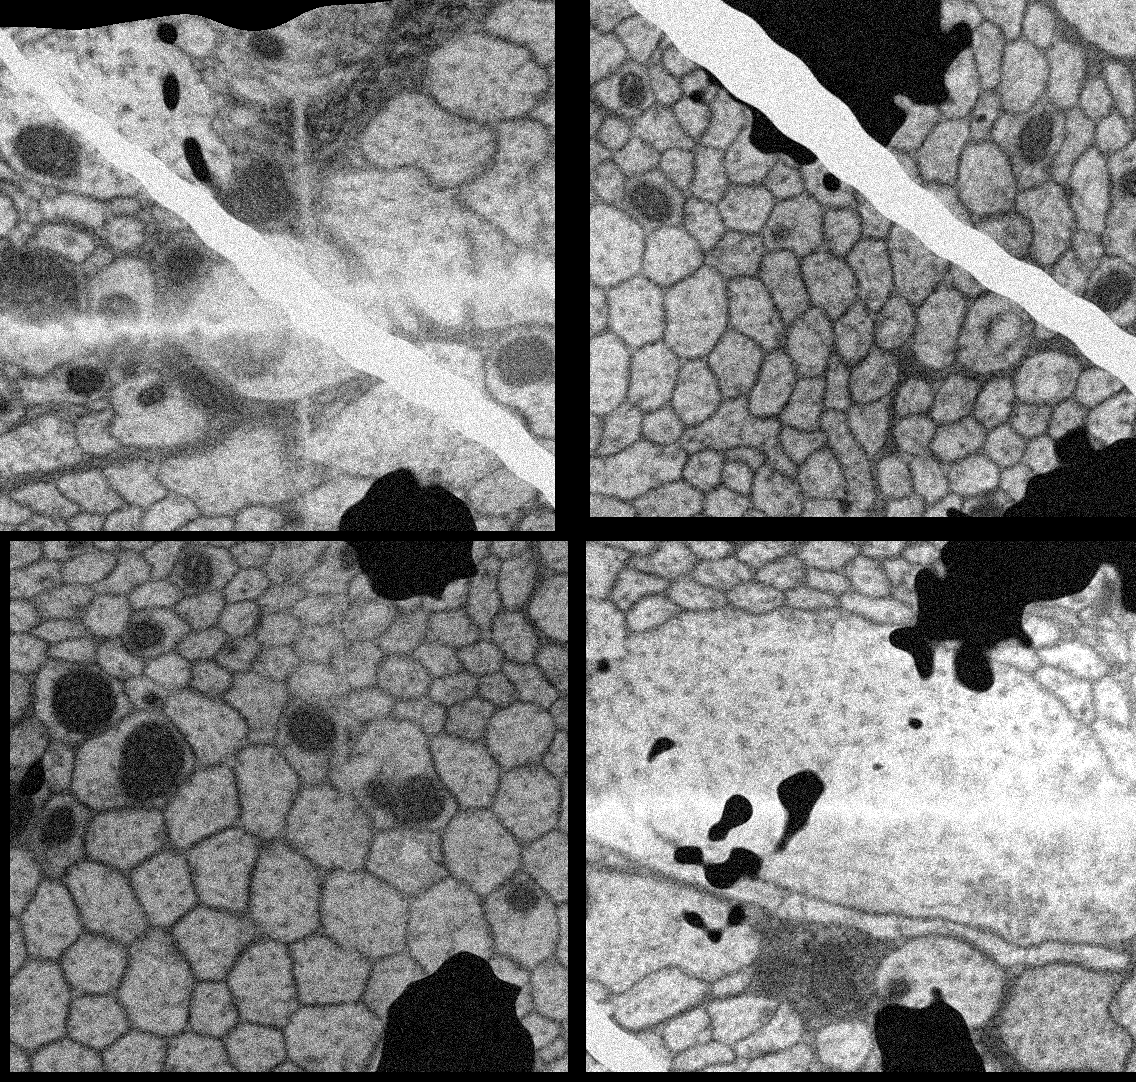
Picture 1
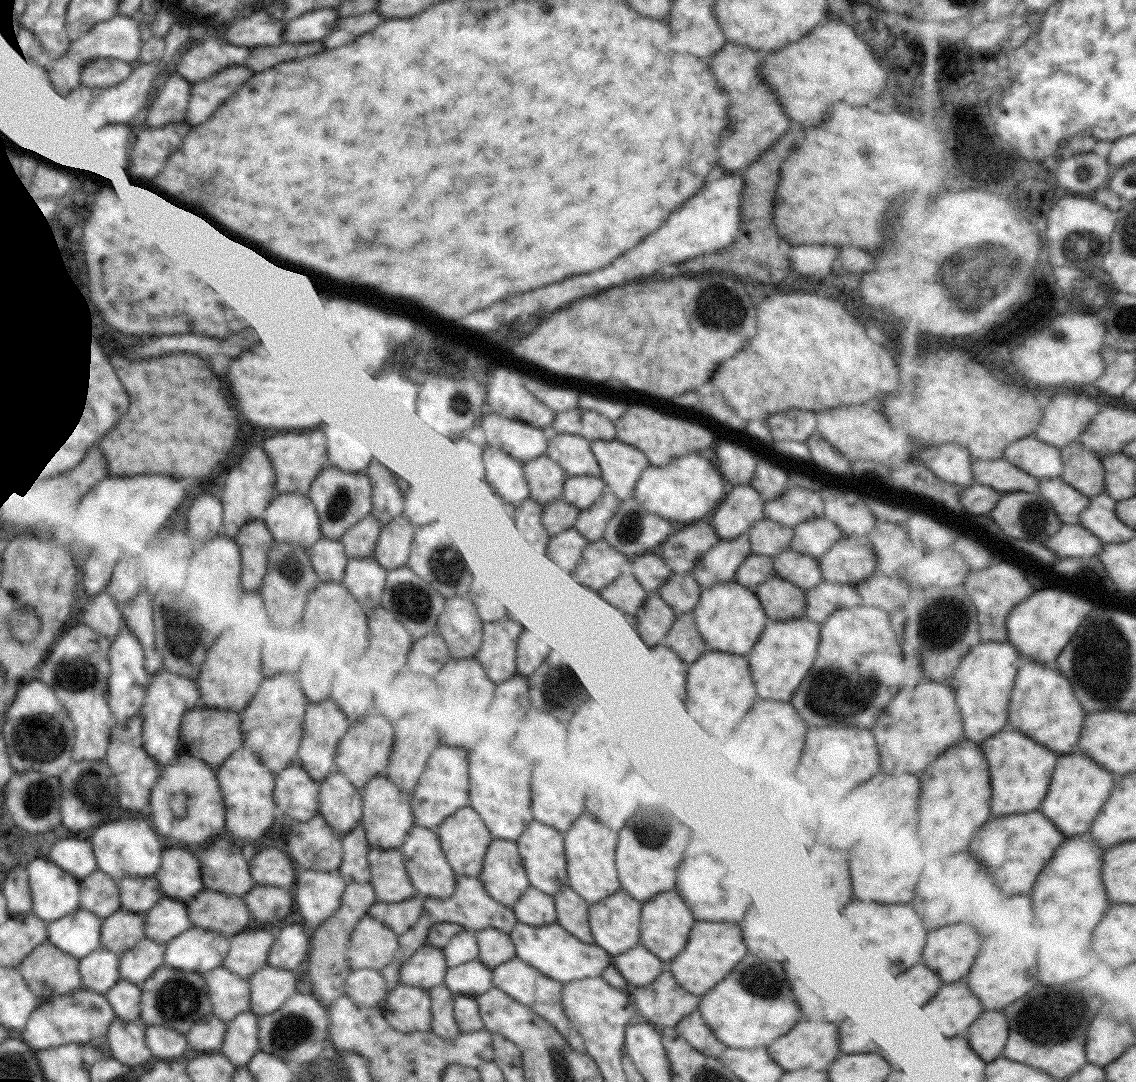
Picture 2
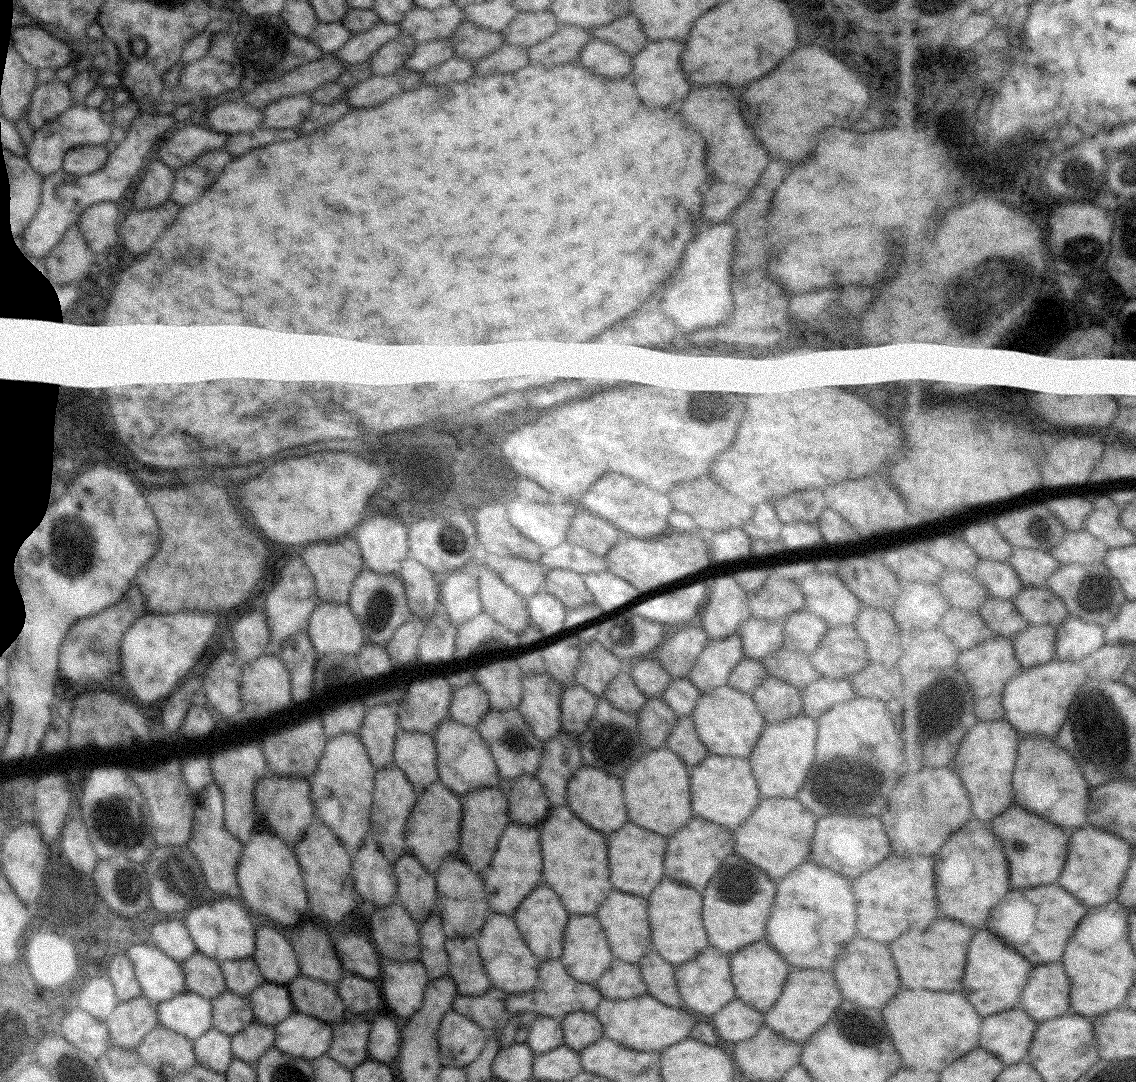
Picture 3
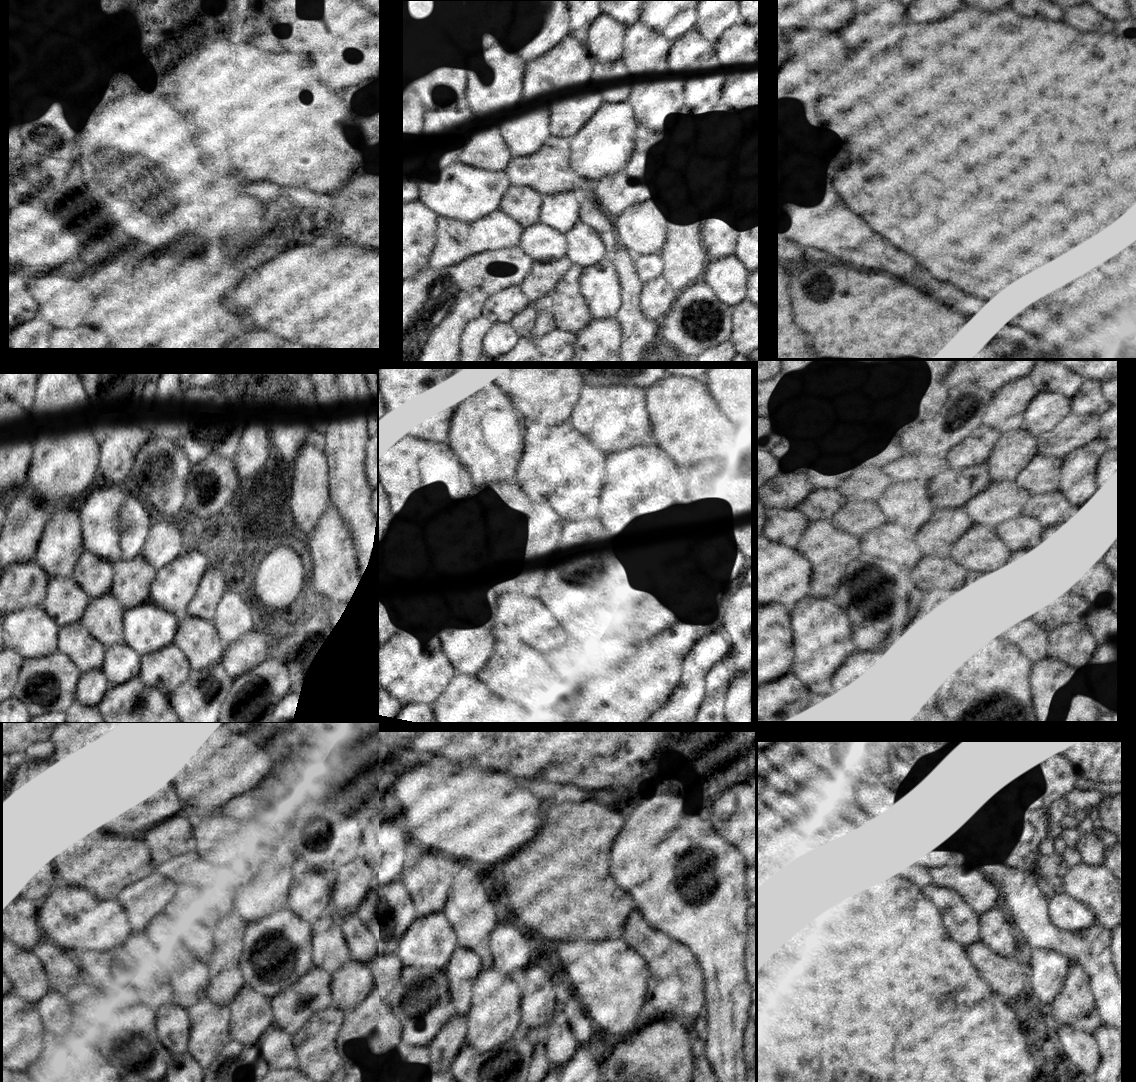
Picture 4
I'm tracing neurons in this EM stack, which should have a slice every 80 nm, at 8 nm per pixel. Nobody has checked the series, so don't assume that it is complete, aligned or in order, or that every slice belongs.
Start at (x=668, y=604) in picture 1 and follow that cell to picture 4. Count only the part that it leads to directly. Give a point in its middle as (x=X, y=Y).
(x=944, y=0)

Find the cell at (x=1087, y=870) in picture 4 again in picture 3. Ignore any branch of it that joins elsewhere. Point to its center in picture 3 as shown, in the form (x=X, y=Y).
(x=80, y=126)

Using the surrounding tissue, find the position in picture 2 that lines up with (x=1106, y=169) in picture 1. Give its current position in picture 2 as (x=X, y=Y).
(x=111, y=661)

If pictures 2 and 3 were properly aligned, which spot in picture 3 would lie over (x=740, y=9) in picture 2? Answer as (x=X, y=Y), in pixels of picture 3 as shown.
(x=699, y=54)

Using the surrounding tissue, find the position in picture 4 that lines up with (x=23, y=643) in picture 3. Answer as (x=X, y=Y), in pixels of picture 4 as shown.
(x=736, y=976)

